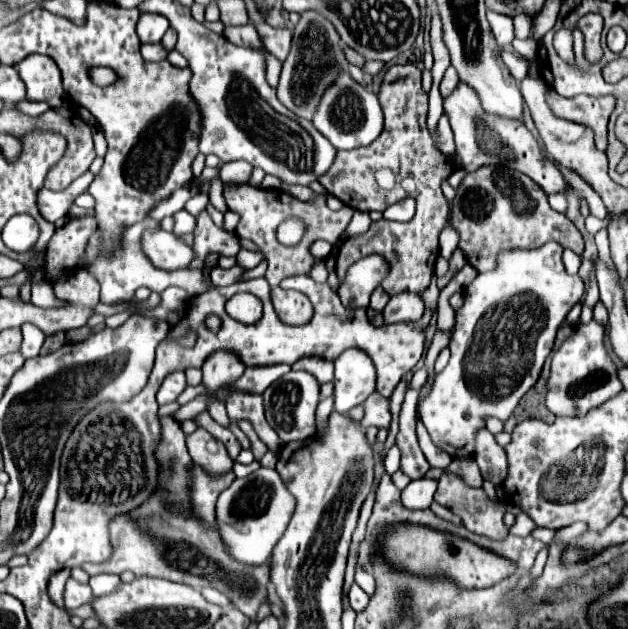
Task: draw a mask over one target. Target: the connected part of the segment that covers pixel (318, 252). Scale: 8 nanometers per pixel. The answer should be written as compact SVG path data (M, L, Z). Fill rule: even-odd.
M318 239L318 241L314 241L314 243L310 245L310 253L312 253L314 257L328 257L330 251L332 251L332 245L330 245L328 241L322 241L322 239Z

